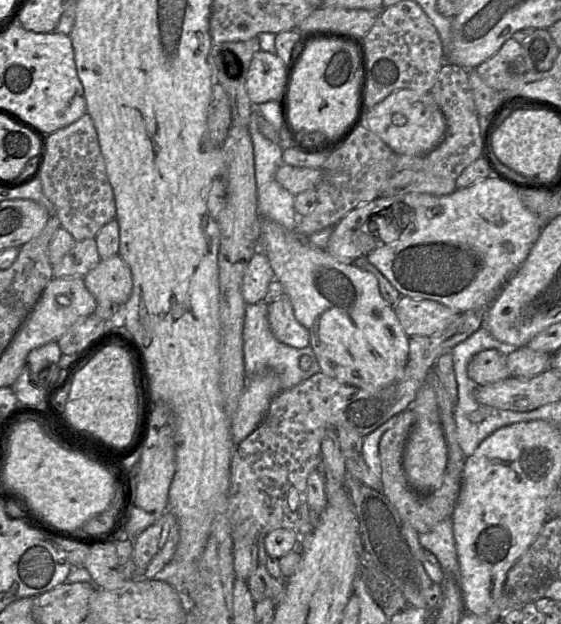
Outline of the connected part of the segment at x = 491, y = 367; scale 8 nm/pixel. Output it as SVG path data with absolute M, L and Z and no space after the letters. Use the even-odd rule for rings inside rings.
M489 349L477 353L468 364L469 378L479 386L484 386L511 377L506 354L506 349Z

